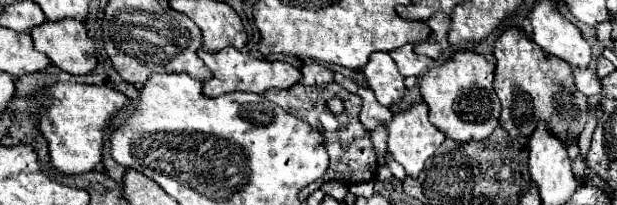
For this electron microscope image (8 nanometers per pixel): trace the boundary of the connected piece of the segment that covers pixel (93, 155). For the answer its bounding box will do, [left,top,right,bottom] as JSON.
[30,83,130,175]

